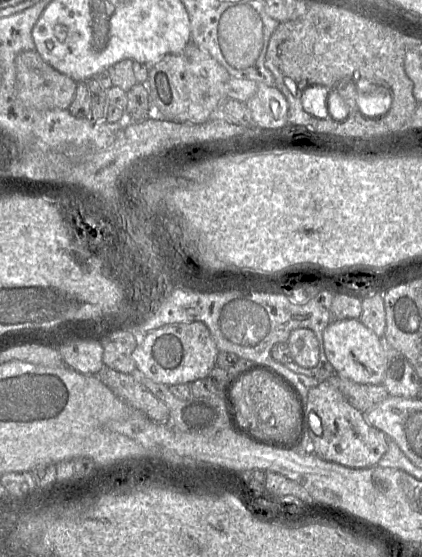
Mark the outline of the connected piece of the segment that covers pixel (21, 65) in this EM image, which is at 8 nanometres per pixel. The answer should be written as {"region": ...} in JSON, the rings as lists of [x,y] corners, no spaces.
{"region":[[[22,51],[16,59],[16,92],[28,107],[37,110],[68,109],[72,103],[77,82],[49,65],[36,51]]]}

